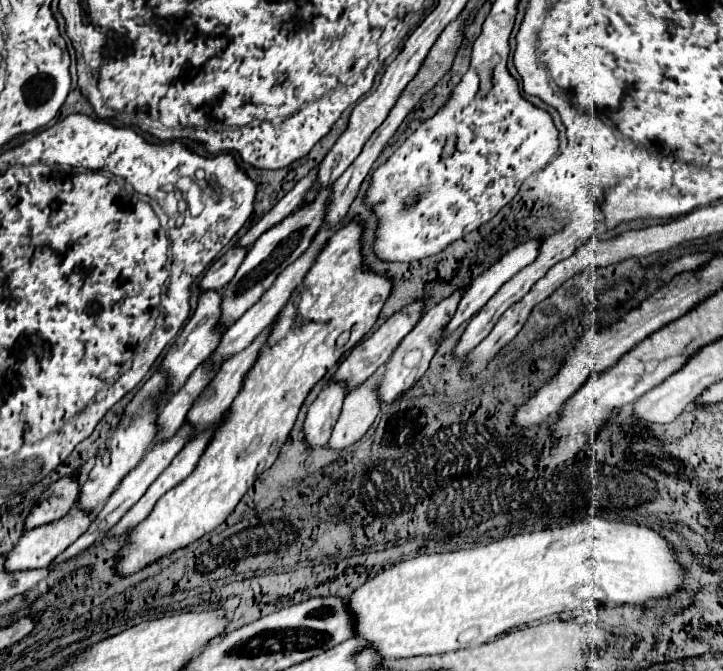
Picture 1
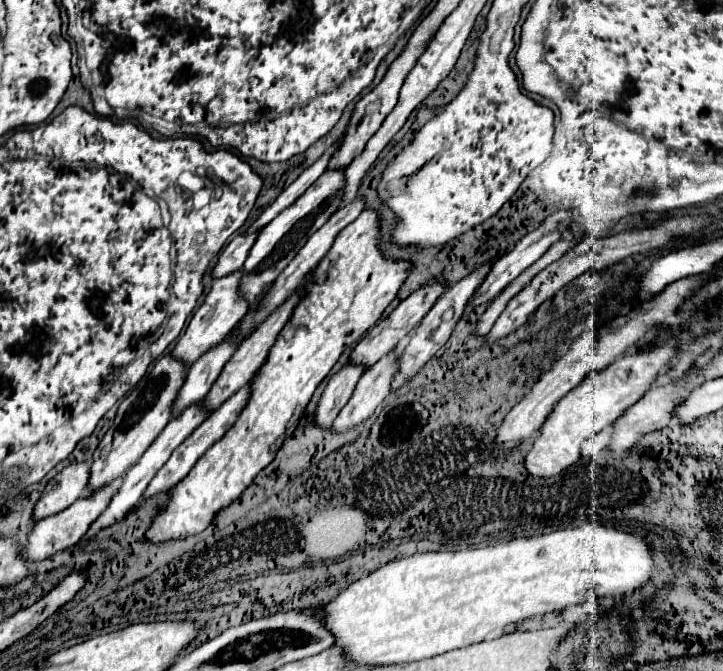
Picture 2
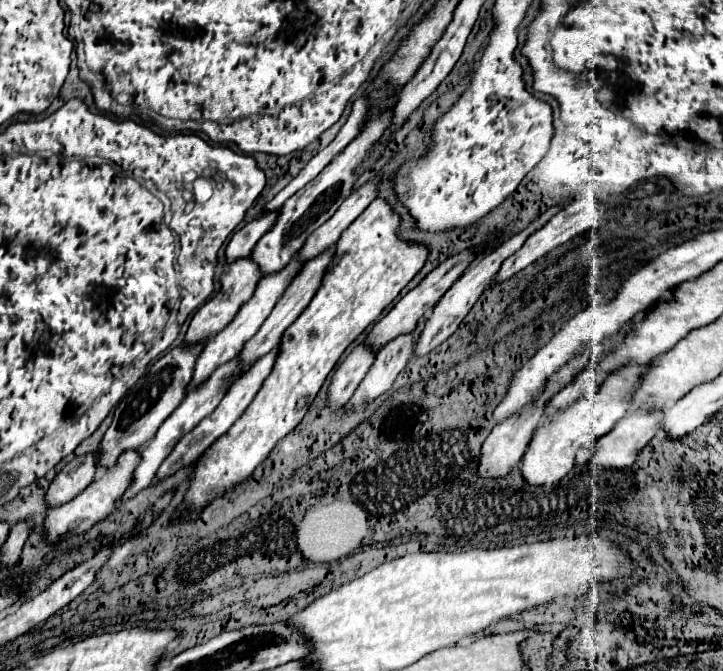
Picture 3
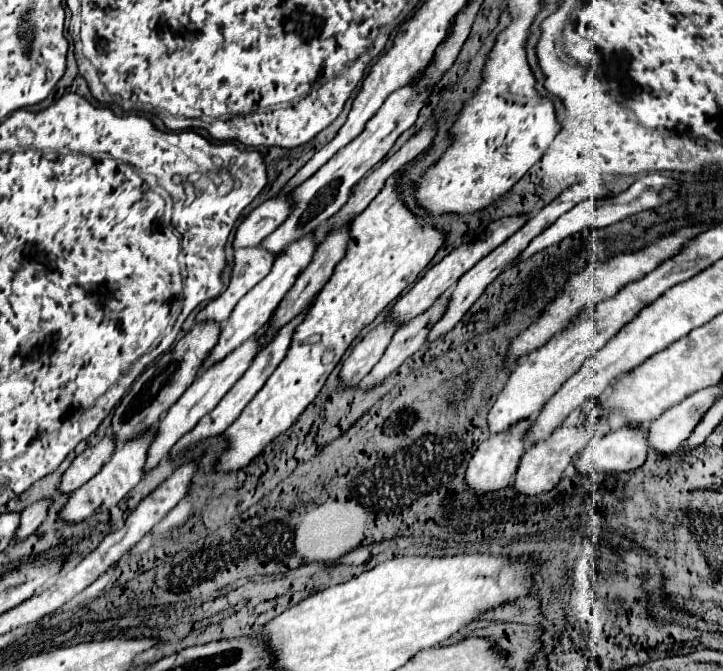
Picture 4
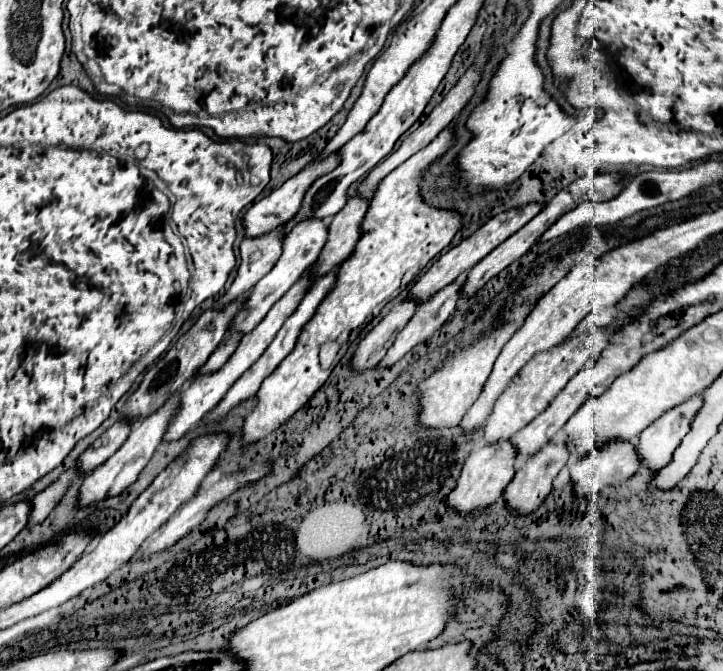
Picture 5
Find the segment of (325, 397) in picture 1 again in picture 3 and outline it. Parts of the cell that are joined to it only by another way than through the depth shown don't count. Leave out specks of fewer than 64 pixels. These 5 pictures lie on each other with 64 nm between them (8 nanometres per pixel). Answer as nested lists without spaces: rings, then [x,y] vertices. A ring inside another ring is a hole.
[[[360,342],[348,354],[348,358],[334,372],[332,384],[328,388],[328,404],[332,408],[344,406],[352,398],[354,390],[358,388],[358,384],[374,364],[374,360],[376,360],[376,350],[372,346],[366,346],[364,342]]]

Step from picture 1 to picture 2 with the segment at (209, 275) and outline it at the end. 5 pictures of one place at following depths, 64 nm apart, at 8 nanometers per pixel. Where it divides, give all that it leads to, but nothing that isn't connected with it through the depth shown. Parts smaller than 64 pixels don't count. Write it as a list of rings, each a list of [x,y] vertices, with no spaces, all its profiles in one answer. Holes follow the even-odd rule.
[[[258,232],[234,236],[234,240],[222,250],[218,264],[212,270],[214,278],[224,276],[224,272],[232,272],[232,268],[242,268],[242,264],[248,258],[248,252],[250,252],[252,244],[256,242],[256,238],[258,238]]]

